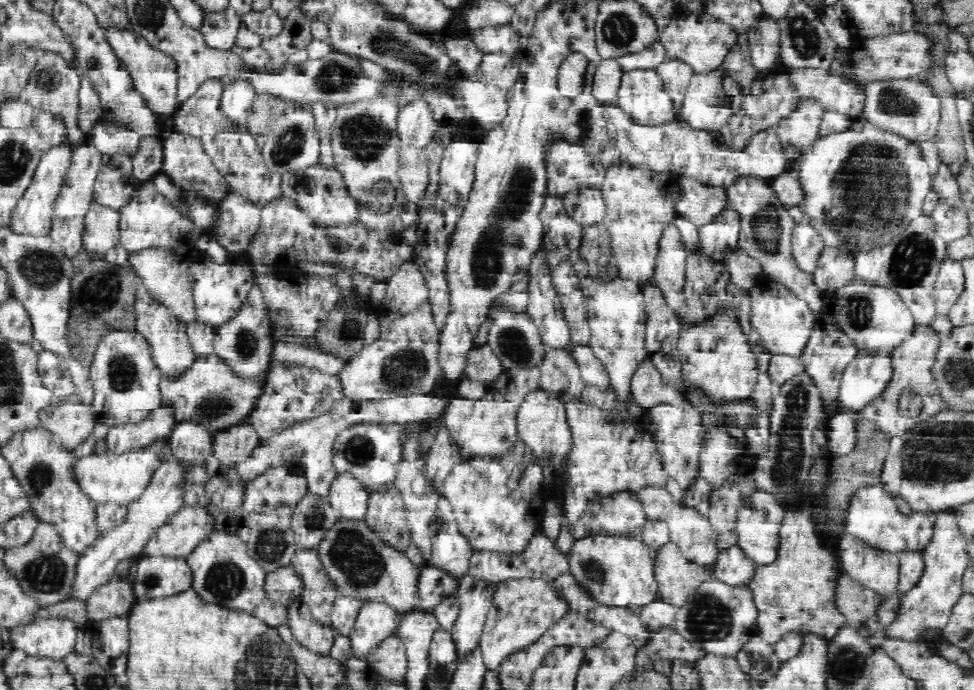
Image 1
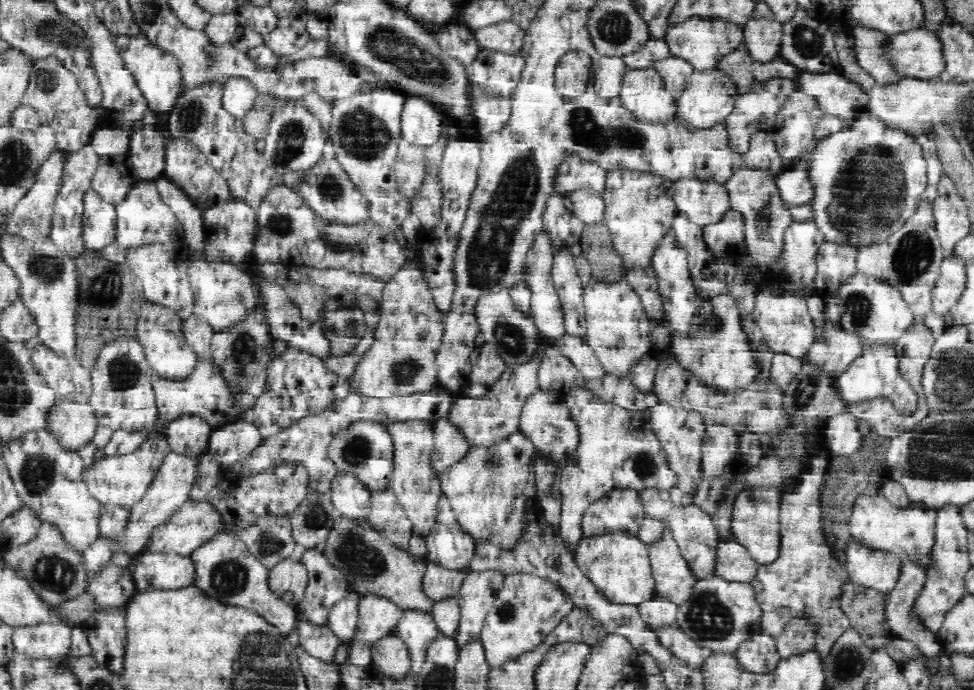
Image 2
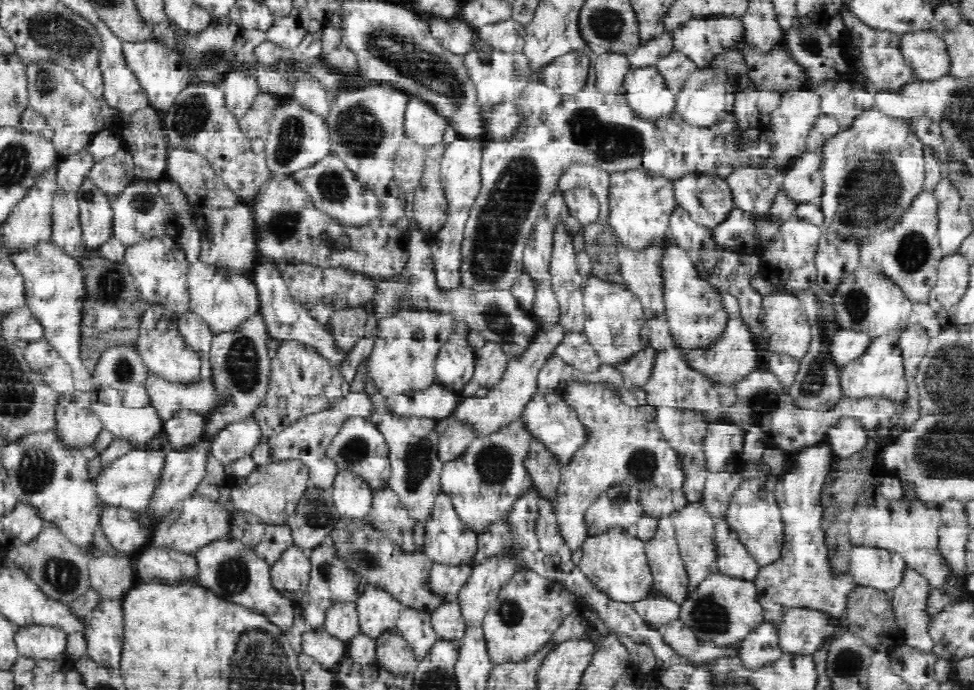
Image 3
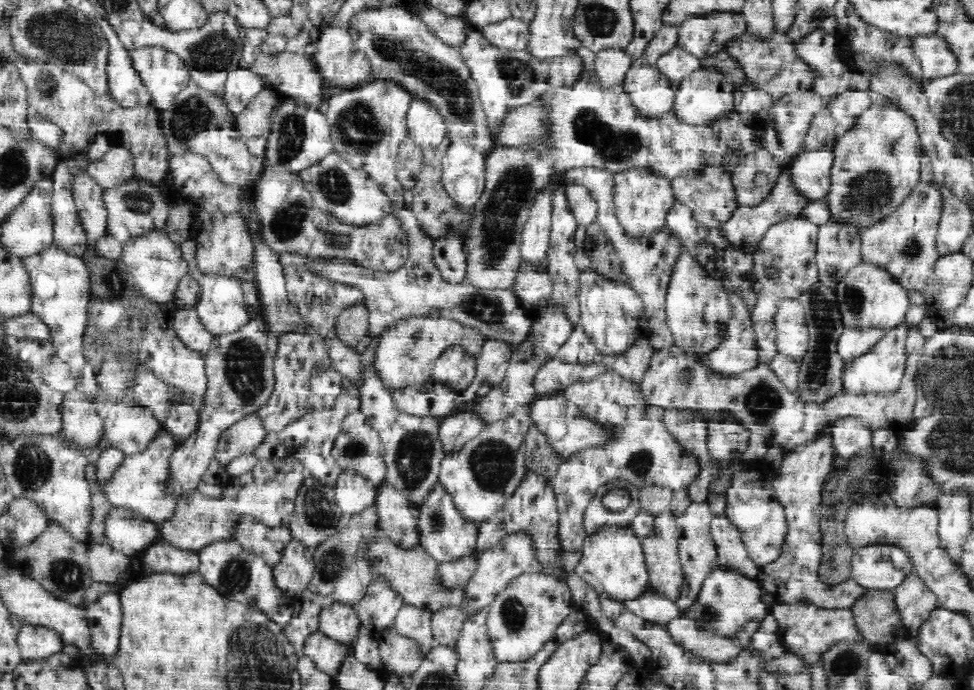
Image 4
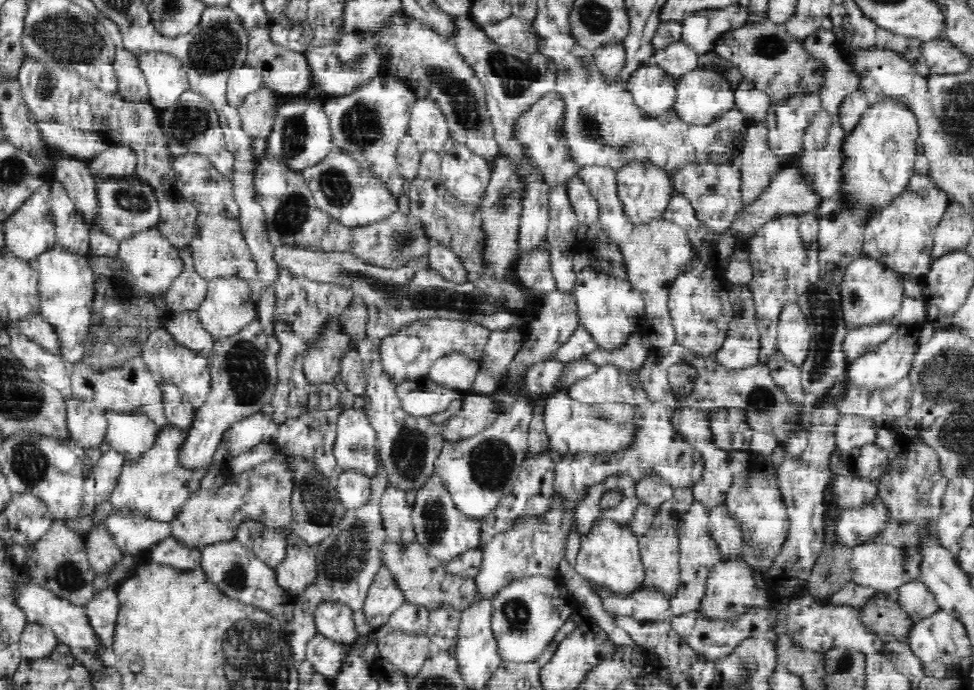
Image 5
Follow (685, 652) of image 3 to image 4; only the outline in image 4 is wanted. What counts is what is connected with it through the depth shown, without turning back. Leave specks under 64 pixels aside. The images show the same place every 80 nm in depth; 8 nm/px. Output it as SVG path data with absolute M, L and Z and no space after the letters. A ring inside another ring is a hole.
M684 616L672 619L665 625L665 629L670 634L670 639L682 647L684 652L700 660L724 663L749 648L752 633L755 633L758 625L759 622L755 620L744 624L744 630L736 639L724 639L724 637L716 637L716 634L700 632L695 622Z

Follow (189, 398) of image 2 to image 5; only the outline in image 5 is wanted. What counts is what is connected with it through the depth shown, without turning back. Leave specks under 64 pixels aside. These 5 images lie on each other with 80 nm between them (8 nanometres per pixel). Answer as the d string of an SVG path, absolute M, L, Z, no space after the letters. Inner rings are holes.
M135 352L121 368L112 368L101 373L86 364L70 366L72 394L81 400L98 402L100 406L114 411L138 411L146 413L160 428L166 426L163 388L158 376L154 375Z

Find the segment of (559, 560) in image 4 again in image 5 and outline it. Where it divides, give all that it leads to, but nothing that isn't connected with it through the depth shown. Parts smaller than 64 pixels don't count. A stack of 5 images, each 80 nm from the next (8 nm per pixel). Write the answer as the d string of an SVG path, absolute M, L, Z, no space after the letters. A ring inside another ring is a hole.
M550 452L538 454L538 456L527 456L514 477L515 484L511 495L505 495L495 511L490 512L486 518L481 520L479 540L481 548L488 544L496 534L512 529L516 520L520 520L520 518L526 518L526 516L544 518L553 508L553 499L555 498L554 475L555 466Z

